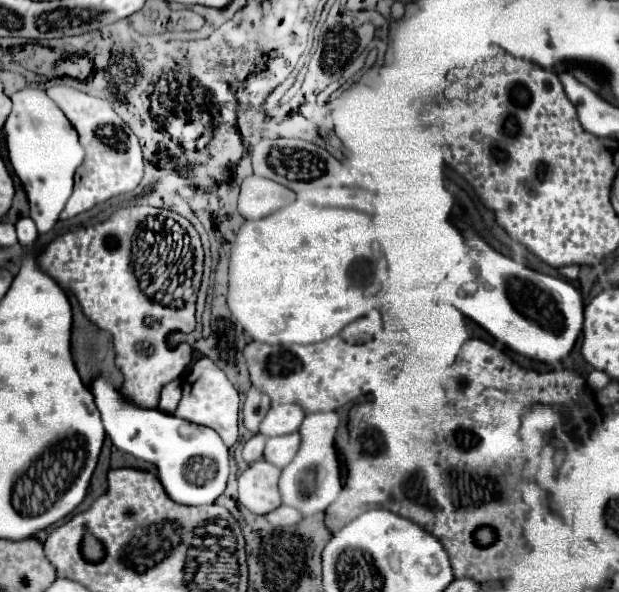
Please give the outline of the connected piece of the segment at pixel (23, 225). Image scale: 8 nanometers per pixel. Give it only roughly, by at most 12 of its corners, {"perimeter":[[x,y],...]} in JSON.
{"perimeter":[[30,217],[18,219],[18,241],[32,245],[38,235]]}

